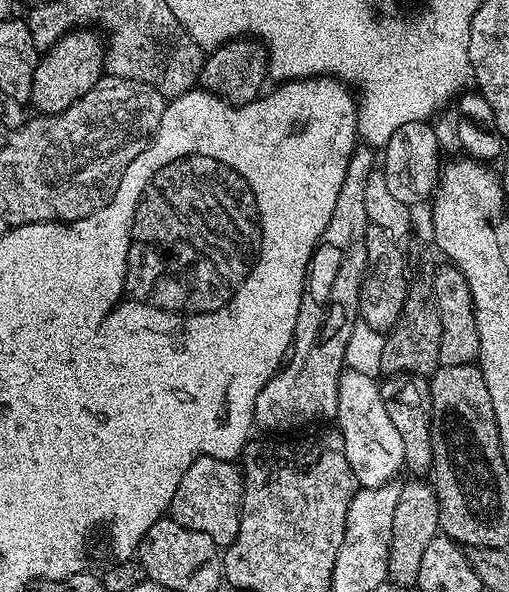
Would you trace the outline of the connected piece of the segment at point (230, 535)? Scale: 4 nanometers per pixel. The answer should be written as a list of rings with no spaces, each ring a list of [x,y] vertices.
[[[201,457],[185,469],[185,477],[181,477],[181,485],[177,485],[177,493],[173,493],[173,501],[169,508],[170,518],[179,522],[185,529],[193,529],[197,533],[206,533],[220,549],[226,549],[237,537],[237,529],[241,529],[241,501],[243,500],[243,473],[230,459],[214,459]]]

